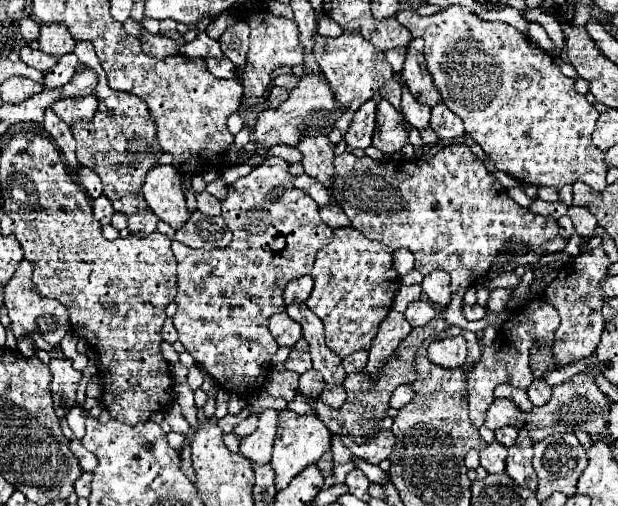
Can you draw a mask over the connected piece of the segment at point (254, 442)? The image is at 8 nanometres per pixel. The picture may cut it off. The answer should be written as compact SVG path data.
M267 409L259 415L257 429L251 435L241 439L239 453L243 457L247 457L249 461L253 461L253 463L265 465L271 459L275 435L277 435L277 411Z

